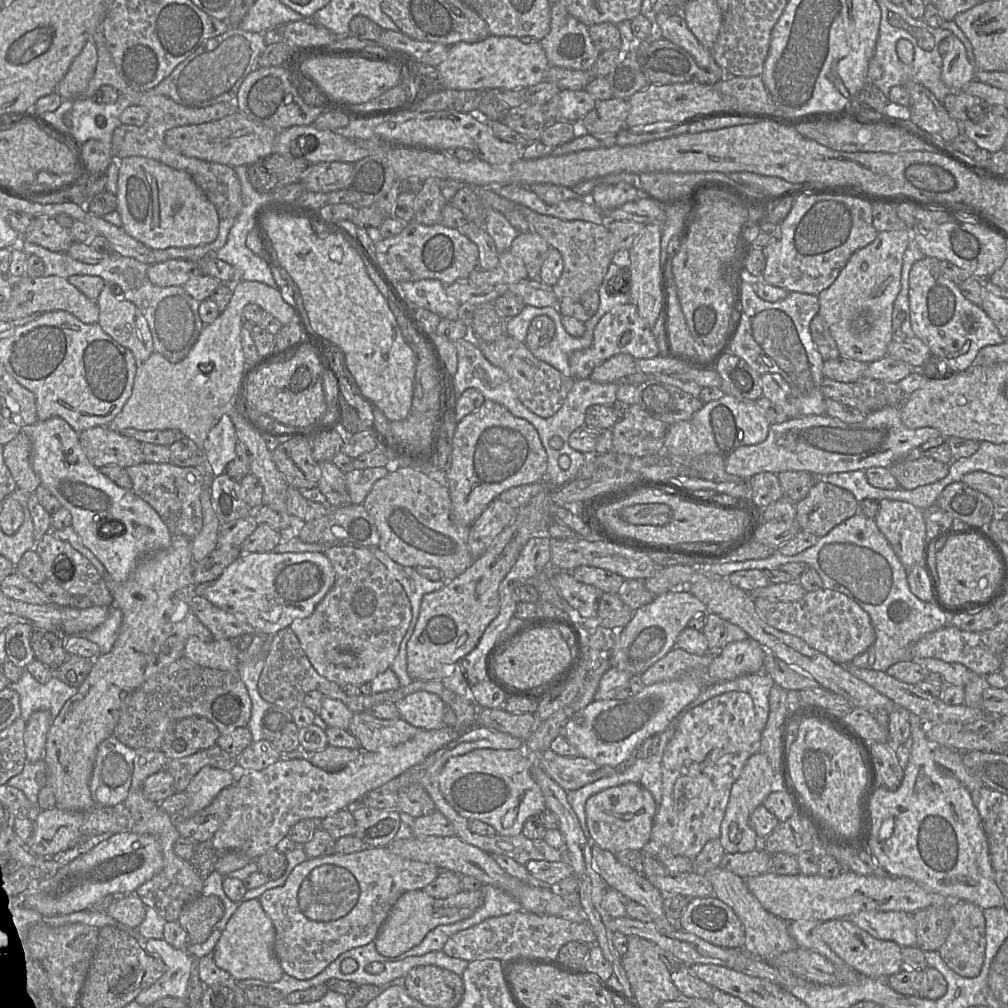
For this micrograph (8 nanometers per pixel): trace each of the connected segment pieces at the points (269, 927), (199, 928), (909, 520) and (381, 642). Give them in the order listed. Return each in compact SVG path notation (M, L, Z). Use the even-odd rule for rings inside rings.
M259 899L240 903L215 946L212 957L216 965L235 980L260 979L278 982L284 975L274 951L276 931Z
M201 894L182 908L178 921L186 930L190 944L205 942L222 919L225 906L215 895Z
M883 499L875 522L906 571L922 565L928 539L921 509L908 502Z
M331 546L325 555L335 572L334 584L311 615L295 619L289 627L298 637L311 665L321 676L341 687L346 684L361 686L391 667L411 622L411 604L402 585L367 547ZM341 652L353 653L358 659L357 666L349 668L334 664L335 655Z

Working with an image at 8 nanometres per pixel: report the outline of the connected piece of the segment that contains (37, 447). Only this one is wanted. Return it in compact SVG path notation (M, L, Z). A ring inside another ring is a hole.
M65 420L37 421L21 432L32 440L31 464L41 484L70 511L71 526L115 582L126 581L144 555L169 547L172 535L157 511L132 489L118 486L96 468L80 445L79 433Z

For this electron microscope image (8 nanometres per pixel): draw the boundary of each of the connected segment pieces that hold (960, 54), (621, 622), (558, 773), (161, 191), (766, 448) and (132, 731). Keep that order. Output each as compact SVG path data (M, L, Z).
M954 35L943 41L953 42L950 52L943 57L942 80L952 92L960 92L975 79L976 68L970 64L966 49Z
M602 593L597 602L596 625L607 631L617 631L631 621L633 614L618 594Z
M551 749L533 757L543 771L565 791L576 790L601 778L613 776L624 766L599 765L582 756L563 757Z
M128 157L118 162L117 211L128 235L152 249L196 247L216 240L217 209L190 174L144 157Z
M887 406L866 415L859 423L846 423L828 415L790 418L771 424L765 441L740 446L725 458L725 470L743 480L756 474L784 471L805 471L818 478L829 474L867 470L871 467L890 468L914 448L941 434L932 427L910 429L901 420L900 406Z
M183 657L152 676L128 696L113 736L134 750L161 750L167 733L181 719L205 717L224 735L238 727L247 727L251 715L252 701L238 671L203 667Z

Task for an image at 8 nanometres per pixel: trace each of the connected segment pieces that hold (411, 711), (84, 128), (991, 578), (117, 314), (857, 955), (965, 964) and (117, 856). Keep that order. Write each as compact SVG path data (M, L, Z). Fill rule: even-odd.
M425 690L413 692L396 703L400 717L420 729L437 729L444 725L444 701Z
M122 96L114 104L99 104L91 98L78 98L63 100L55 111L40 114L82 148L90 139L111 143L114 130L122 125L120 115L131 105L133 104ZM67 111L72 113L71 128L63 122L63 115Z
M976 534L951 537L937 553L936 569L940 598L949 606L985 601L1000 588L1002 582L1002 569L995 553Z
M108 283L98 297L98 323L106 334L132 352L138 366L154 352L147 320L132 302L116 298Z
M848 919L819 923L812 934L824 941L848 966L867 977L887 979L904 967L901 946L893 941L873 937Z
M950 900L949 914L952 927L938 953L945 964L962 977L974 978L979 975L985 956L985 918L982 909L966 900Z
M122 832L103 841L63 864L53 874L44 874L33 879L18 895L17 906L27 906L42 915L65 915L86 909L93 909L109 895L134 894L138 887L156 875L163 866L160 844L152 835Z

